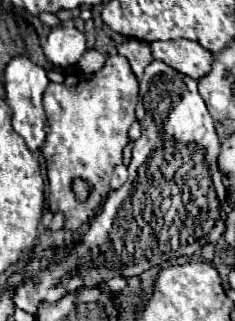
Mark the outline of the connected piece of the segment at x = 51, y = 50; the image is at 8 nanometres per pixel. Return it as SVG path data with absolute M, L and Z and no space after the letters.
M59 25L49 33L43 45L43 51L53 65L59 65L59 67L75 65L81 59L81 55L87 51L85 35L75 27Z

